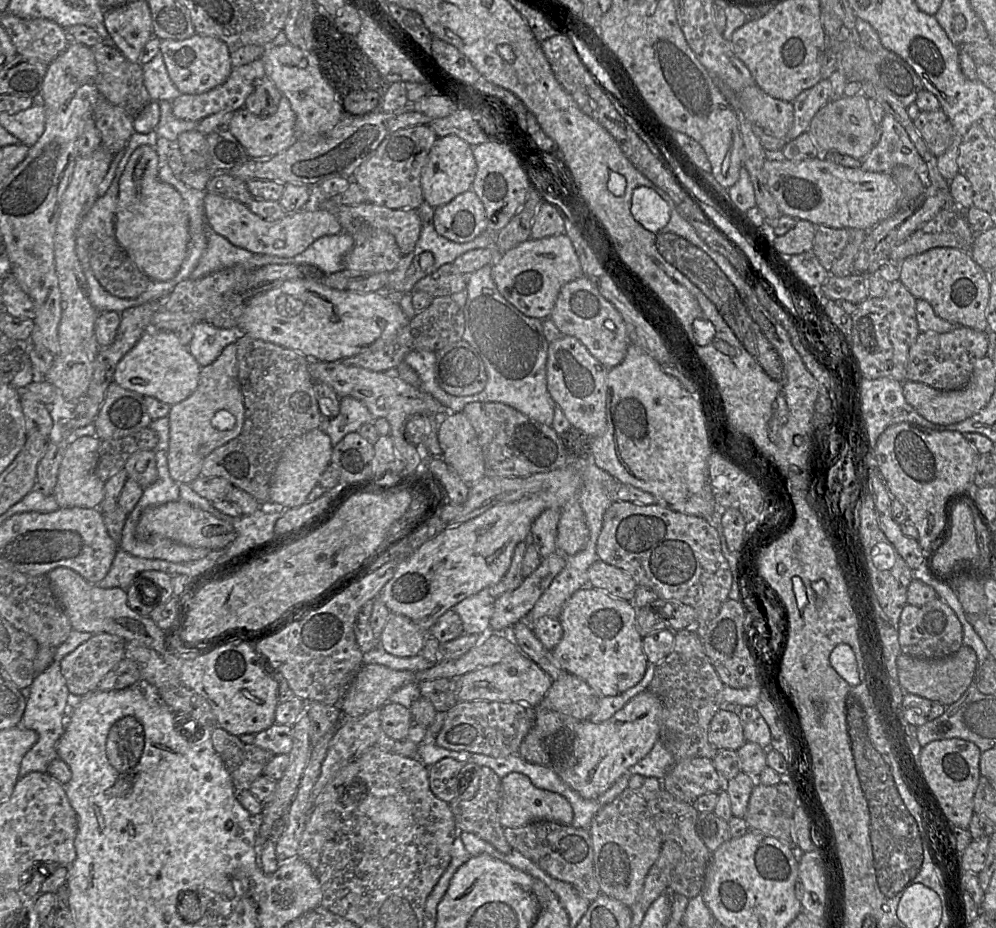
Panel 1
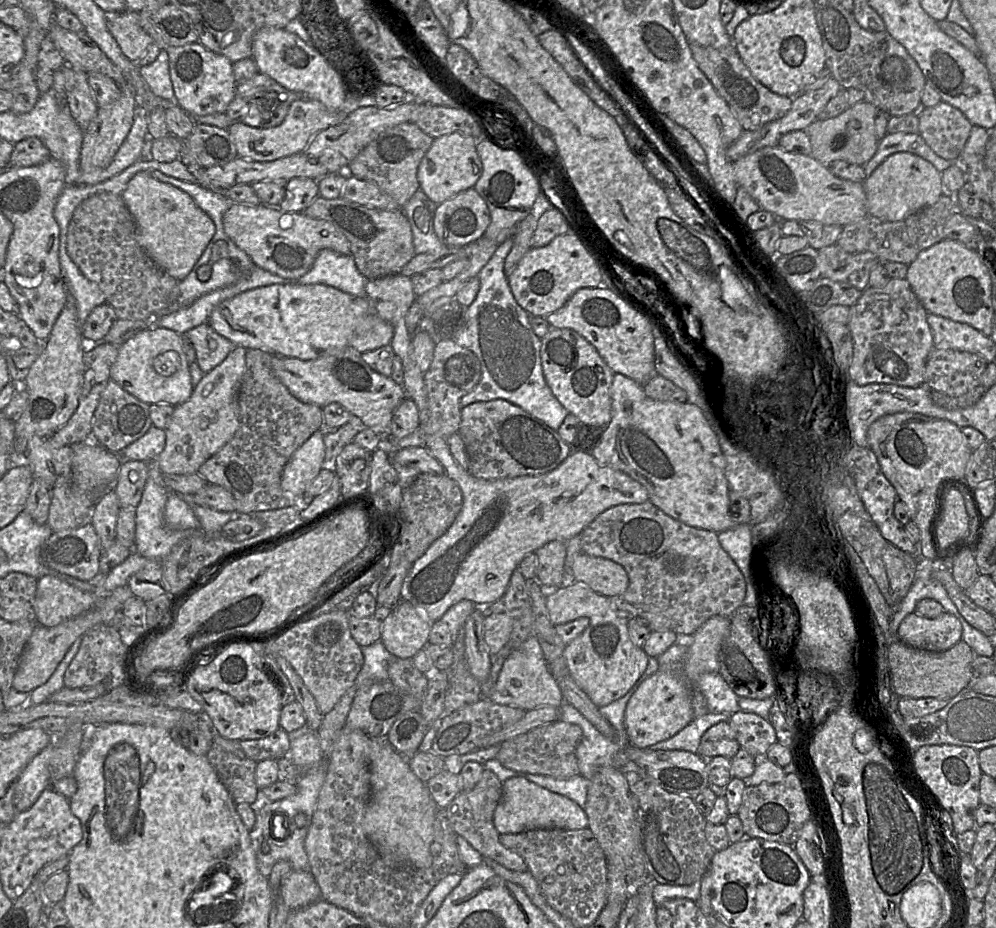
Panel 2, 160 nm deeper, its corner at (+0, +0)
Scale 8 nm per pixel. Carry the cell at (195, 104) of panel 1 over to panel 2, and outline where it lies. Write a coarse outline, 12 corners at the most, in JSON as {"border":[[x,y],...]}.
{"border":[[258,72],[236,85],[236,97],[247,102],[277,97],[291,104],[303,95]]}

